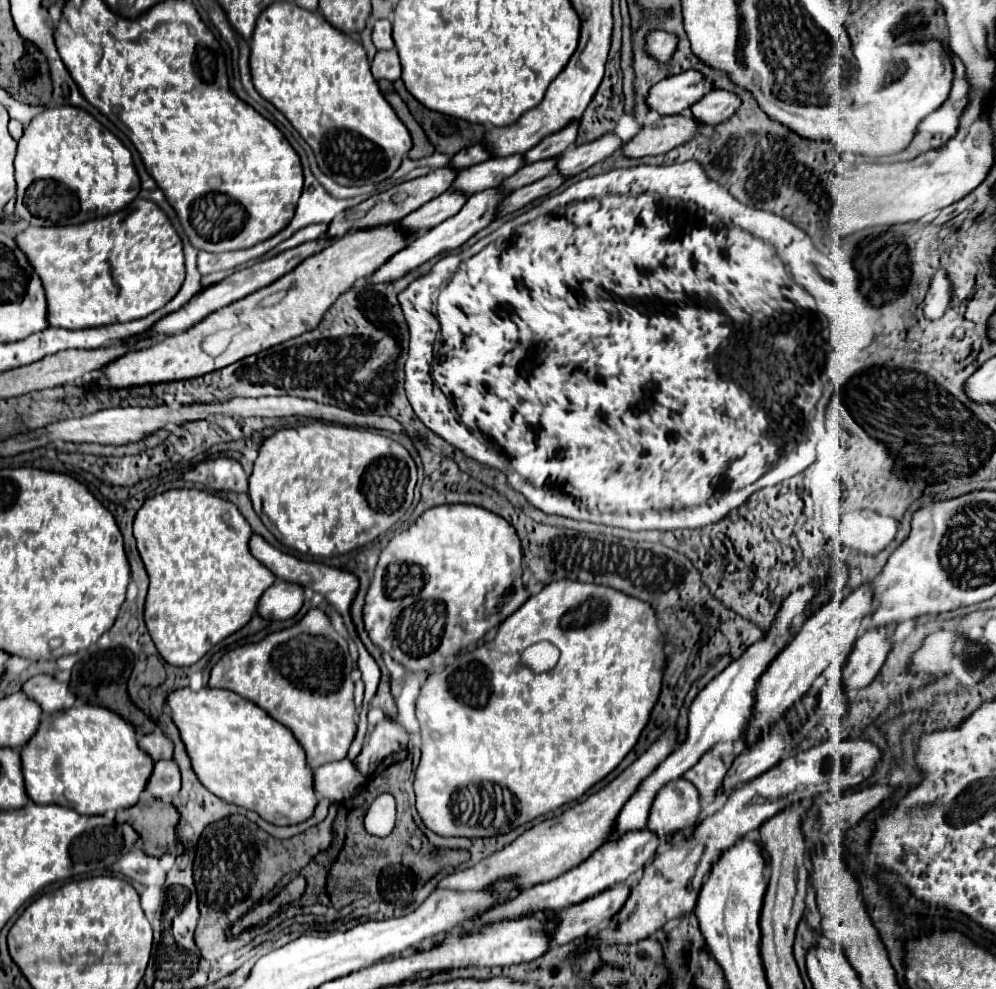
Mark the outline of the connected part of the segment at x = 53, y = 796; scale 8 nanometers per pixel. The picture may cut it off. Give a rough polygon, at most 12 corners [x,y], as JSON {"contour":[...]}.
{"contour":[[90,704],[22,748],[30,800],[88,816],[134,806],[154,760]]}

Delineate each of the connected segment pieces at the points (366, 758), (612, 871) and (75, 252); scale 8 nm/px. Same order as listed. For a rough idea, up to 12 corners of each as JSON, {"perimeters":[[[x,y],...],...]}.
{"perimeters":[[[384,716],[354,760],[364,774],[392,752],[408,746],[410,734]],[[630,830],[482,920],[564,910],[620,882],[668,840]],[[154,202],[16,242],[48,322],[148,316],[178,294],[182,242]]]}

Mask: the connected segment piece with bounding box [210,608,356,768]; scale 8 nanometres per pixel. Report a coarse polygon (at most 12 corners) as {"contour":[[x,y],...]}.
{"contour":[[322,610],[224,654],[210,686],[318,768],[356,736],[352,656]]}

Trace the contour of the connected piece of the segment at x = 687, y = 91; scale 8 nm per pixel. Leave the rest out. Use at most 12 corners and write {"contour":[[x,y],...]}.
{"contour":[[698,70],[652,86],[648,106],[682,114],[712,90]]}

